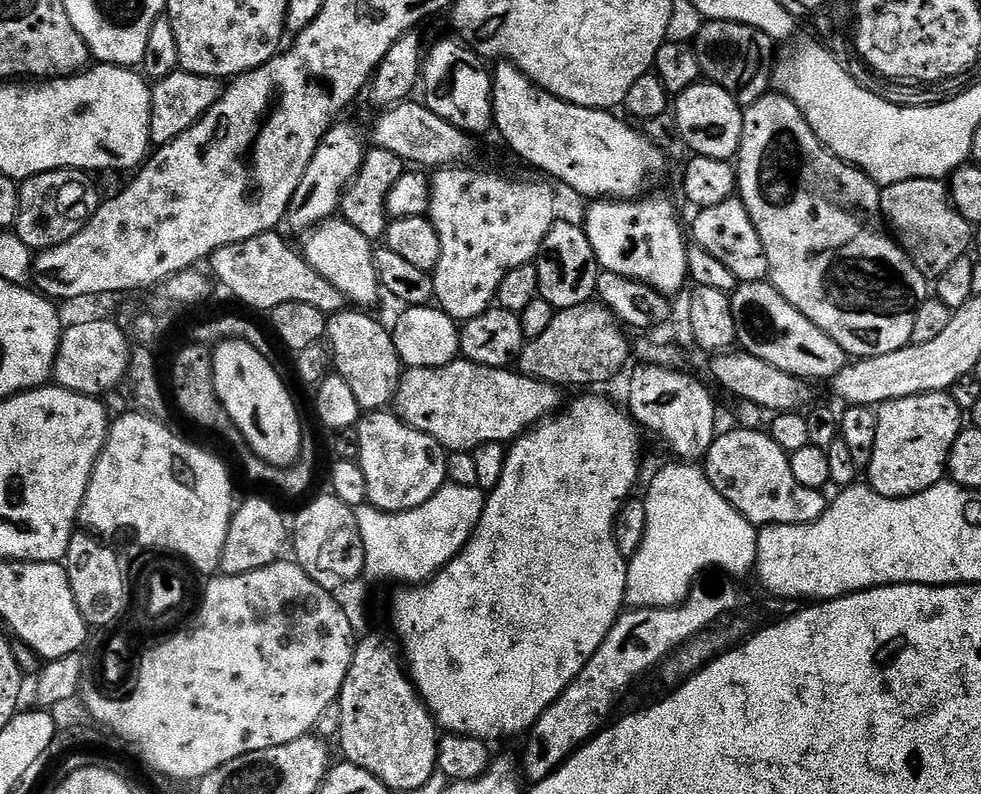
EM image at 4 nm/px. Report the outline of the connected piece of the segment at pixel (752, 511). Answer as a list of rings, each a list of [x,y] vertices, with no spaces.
[[[737,427],[737,432],[717,435],[706,457],[708,481],[736,509],[757,526],[774,524],[812,524],[821,520],[828,510],[825,493],[815,488],[803,488],[794,478],[789,453],[772,440],[767,431]]]

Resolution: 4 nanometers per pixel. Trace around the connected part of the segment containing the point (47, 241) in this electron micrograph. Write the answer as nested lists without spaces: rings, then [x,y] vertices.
[[[63,168],[38,174],[19,185],[20,212],[16,215],[14,233],[31,250],[53,248],[78,234],[100,209],[102,195],[92,185],[93,177],[75,168]]]

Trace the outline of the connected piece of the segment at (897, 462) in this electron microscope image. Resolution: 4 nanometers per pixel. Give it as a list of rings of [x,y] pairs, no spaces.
[[[931,392],[921,396],[902,398],[894,402],[879,405],[874,421],[876,445],[872,451],[872,462],[866,472],[872,481],[872,491],[891,500],[904,500],[908,496],[917,496],[920,492],[929,492],[933,486],[941,483],[949,475],[948,459],[954,450],[954,442],[960,436],[960,408],[948,392]]]

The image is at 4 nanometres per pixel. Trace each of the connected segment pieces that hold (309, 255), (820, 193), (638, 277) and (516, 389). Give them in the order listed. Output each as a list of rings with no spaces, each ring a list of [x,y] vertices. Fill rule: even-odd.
[[[343,219],[325,222],[311,233],[302,255],[315,272],[322,274],[353,305],[376,304],[382,297],[380,276],[376,273],[376,258],[373,241],[361,236],[360,232]]]
[[[772,90],[753,104],[747,105],[744,113],[744,133],[738,157],[738,196],[752,213],[752,221],[768,255],[771,279],[782,294],[782,298],[786,298],[786,302],[790,302],[790,306],[794,306],[799,312],[806,314],[806,318],[810,318],[810,322],[814,322],[814,326],[818,326],[826,334],[830,334],[830,338],[834,338],[834,342],[838,342],[838,346],[842,346],[842,350],[852,358],[881,356],[909,347],[913,343],[912,335],[914,334],[916,312],[920,308],[920,303],[929,299],[930,296],[928,280],[924,277],[925,269],[901,247],[897,237],[893,235],[886,223],[884,210],[880,206],[881,195],[881,185],[875,184],[860,168],[838,159],[821,142],[818,134],[814,134],[814,130],[808,125],[808,120],[802,114],[800,107],[789,96]]]
[[[648,198],[648,208],[632,208],[628,202],[597,204],[600,204],[596,208],[600,237],[593,237],[592,245],[601,269],[644,284],[658,293],[682,291],[684,283],[687,285],[690,280],[688,264],[680,264],[680,260],[688,260],[688,248],[680,252],[680,243],[686,240],[686,236],[676,236],[676,232],[672,232],[668,212],[656,208],[656,198]],[[676,264],[680,264],[680,268],[676,268]]]
[[[460,358],[445,368],[408,368],[400,381],[400,391],[396,394],[394,408],[404,423],[430,434],[449,453],[475,453],[476,448],[483,444],[507,445],[515,442],[541,422],[547,421],[557,411],[555,408],[560,404],[559,395],[561,393],[555,384],[533,380],[527,374],[519,376],[516,370],[487,368],[472,363],[471,359]]]

